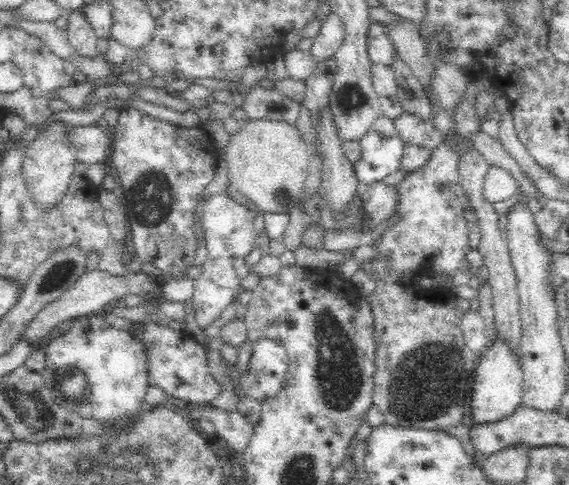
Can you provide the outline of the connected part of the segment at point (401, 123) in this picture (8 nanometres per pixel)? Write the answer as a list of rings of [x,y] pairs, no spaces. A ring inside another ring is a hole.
[[[403,112],[392,119],[392,125],[402,144],[418,145],[431,150],[435,150],[441,145],[442,139],[432,122],[422,123],[416,117]]]

